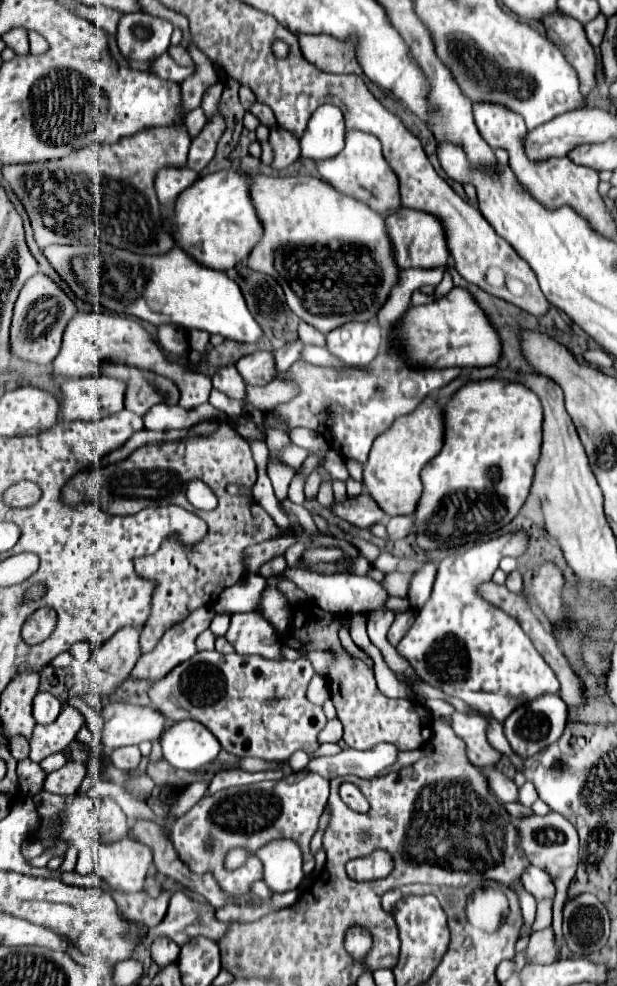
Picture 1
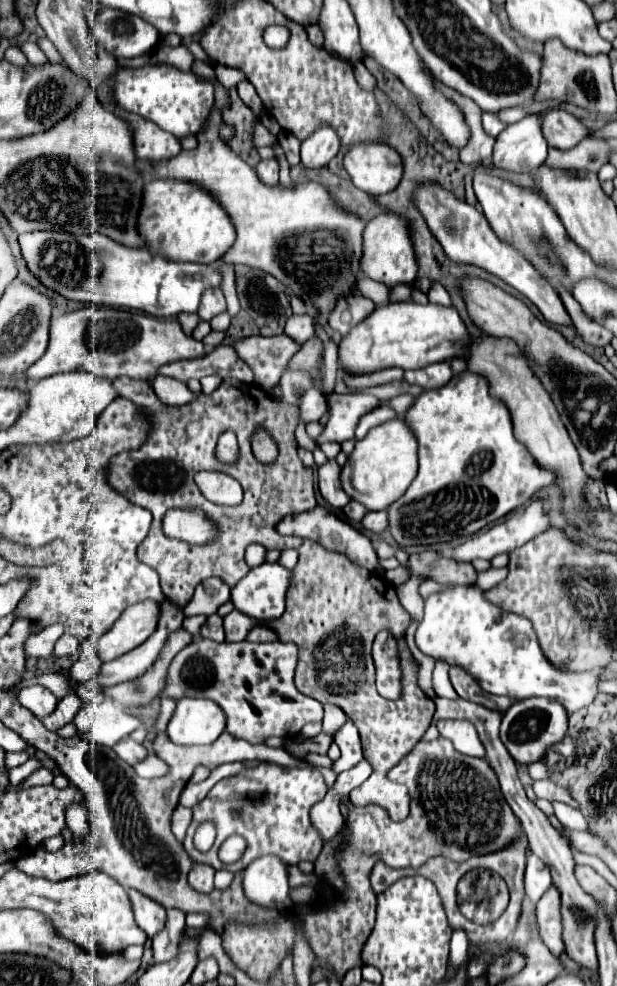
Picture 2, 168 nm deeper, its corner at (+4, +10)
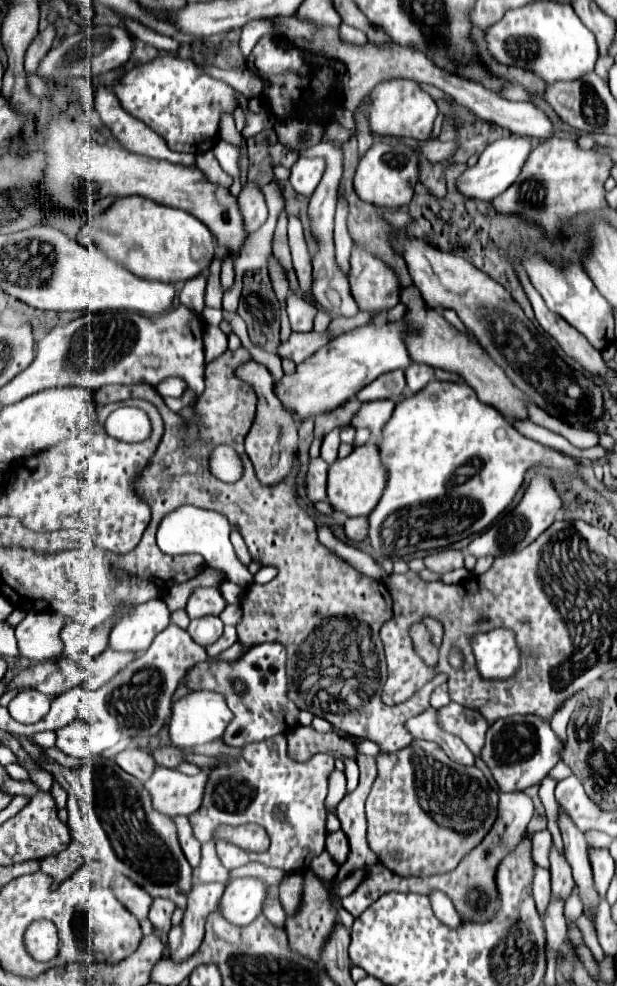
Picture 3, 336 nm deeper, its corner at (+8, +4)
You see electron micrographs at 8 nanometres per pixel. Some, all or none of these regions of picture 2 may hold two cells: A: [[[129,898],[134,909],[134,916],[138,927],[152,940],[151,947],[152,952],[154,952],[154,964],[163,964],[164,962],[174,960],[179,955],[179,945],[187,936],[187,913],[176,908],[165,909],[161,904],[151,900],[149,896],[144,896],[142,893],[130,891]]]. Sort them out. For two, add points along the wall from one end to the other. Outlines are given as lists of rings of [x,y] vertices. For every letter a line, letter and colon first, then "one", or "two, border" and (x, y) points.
A: two, border (167, 909), (164, 926), (151, 939)

